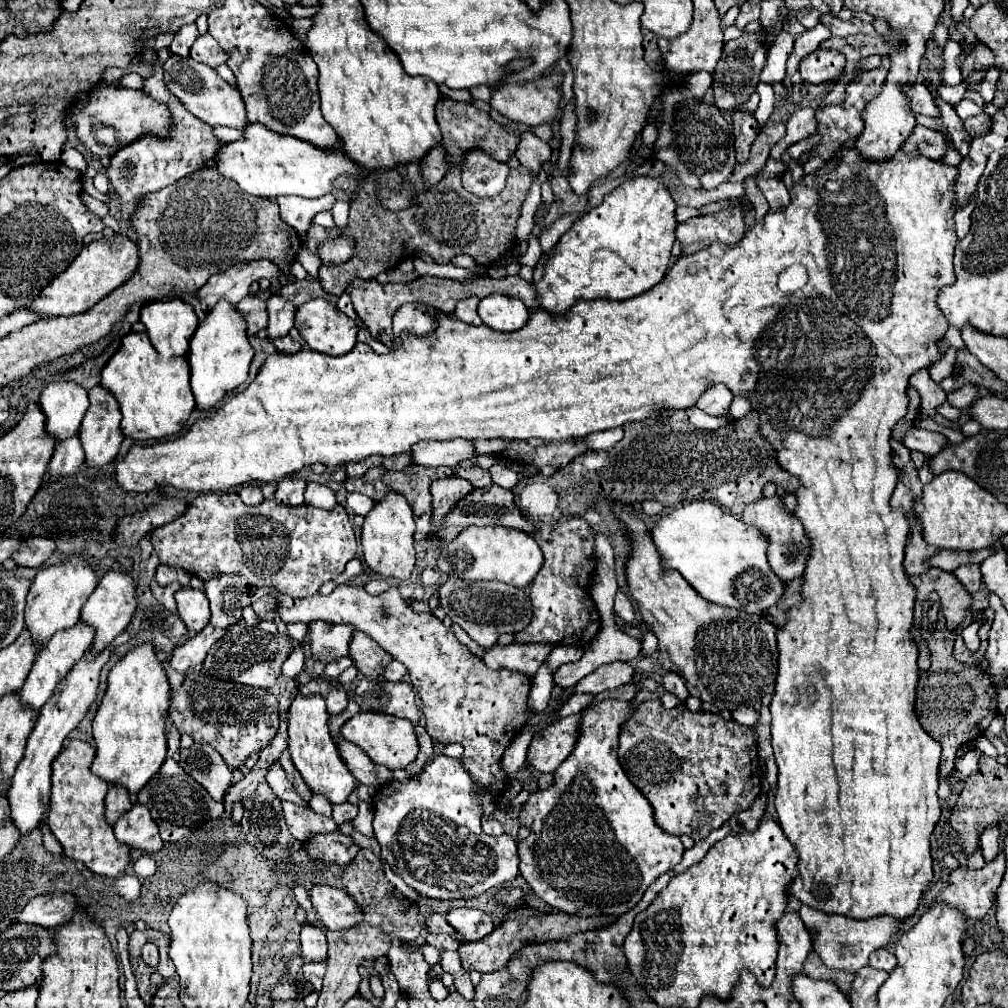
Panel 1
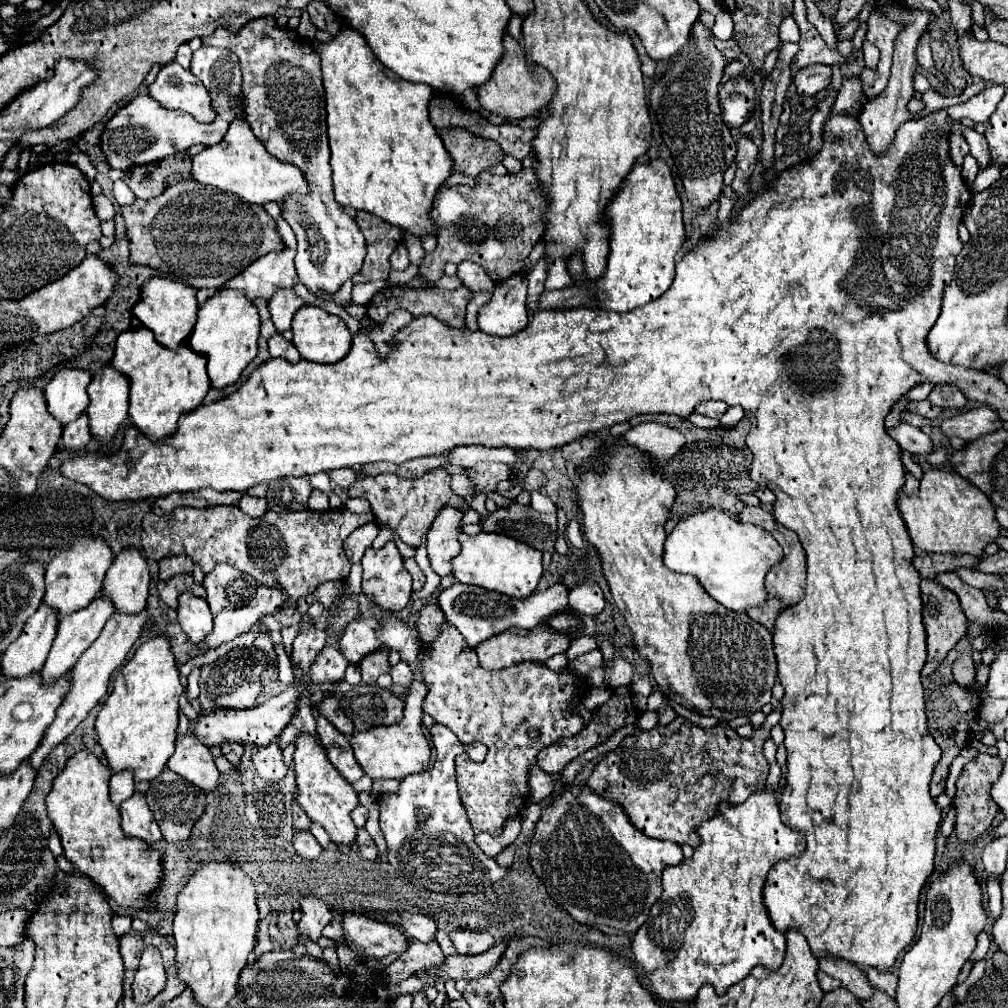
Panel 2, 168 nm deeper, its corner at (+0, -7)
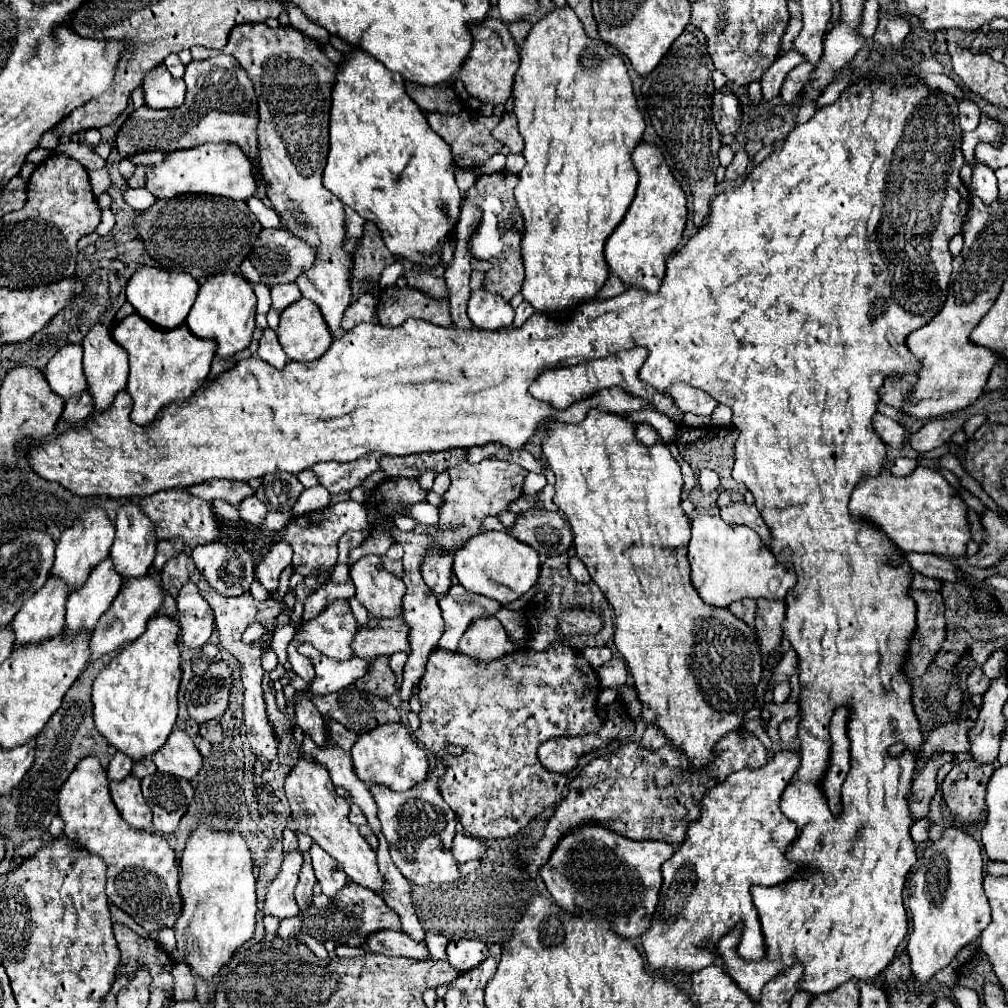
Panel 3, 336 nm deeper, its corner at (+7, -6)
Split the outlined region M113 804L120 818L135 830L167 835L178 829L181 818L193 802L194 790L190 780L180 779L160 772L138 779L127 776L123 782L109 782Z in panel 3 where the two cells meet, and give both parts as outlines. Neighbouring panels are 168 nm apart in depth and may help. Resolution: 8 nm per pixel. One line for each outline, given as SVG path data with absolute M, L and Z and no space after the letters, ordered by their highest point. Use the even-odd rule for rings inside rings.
M157 772L140 779L140 786L153 814L152 830L162 836L176 831L193 802L194 790L190 780Z
M127 776L123 782L109 782L109 789L113 804L123 822L135 827L135 830L153 831L153 814L142 795L138 778Z

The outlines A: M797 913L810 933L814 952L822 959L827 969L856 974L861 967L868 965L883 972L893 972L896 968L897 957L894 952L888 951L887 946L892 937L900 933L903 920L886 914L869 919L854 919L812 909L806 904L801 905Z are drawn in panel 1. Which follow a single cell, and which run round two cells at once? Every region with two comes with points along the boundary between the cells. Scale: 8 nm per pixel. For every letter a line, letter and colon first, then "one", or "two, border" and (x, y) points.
A: two, border (886, 947), (877, 948), (868, 957), (869, 964)

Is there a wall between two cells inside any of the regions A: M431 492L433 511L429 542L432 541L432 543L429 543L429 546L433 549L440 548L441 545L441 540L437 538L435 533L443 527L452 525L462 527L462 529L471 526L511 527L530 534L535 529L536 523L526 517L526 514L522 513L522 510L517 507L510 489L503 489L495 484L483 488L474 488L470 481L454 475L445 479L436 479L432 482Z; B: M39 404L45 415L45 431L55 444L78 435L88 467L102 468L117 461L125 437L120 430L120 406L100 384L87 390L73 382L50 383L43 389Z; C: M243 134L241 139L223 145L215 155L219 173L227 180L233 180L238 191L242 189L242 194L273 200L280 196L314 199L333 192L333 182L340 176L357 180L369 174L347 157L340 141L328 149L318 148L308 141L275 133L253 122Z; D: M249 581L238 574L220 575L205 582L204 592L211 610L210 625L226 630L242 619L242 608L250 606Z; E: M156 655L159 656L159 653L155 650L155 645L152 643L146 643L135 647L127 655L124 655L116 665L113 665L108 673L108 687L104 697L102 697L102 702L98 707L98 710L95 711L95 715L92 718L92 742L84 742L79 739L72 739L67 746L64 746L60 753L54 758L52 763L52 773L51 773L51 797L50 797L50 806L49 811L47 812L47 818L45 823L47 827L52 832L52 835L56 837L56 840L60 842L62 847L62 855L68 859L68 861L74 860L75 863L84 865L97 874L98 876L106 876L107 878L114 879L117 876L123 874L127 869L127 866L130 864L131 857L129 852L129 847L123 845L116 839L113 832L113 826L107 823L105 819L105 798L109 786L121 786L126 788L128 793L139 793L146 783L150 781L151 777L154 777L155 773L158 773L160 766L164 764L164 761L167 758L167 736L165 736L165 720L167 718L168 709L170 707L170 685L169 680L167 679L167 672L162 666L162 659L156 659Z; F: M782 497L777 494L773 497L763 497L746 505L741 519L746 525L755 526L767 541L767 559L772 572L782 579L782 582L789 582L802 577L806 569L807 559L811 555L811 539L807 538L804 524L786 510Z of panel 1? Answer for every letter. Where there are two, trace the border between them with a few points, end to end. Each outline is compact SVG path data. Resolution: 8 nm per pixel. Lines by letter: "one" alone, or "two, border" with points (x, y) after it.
A: two, border (474, 488), (465, 494), (444, 516), (443, 526)
B: two, border (87, 390), (88, 406), (81, 419), (78, 434)
C: one
D: one
E: two, border (93, 742), (94, 755), (89, 770), (101, 778), (108, 786)
F: one

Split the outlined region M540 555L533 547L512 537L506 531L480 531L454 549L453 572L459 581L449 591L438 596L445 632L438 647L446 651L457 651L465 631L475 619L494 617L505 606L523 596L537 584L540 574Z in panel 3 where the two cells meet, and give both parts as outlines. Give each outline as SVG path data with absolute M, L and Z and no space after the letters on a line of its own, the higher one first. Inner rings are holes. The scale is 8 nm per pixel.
M480 531L454 549L453 572L464 589L486 595L499 602L500 606L505 606L537 584L541 561L533 547L506 531Z
M460 584L451 585L445 595L438 596L438 605L445 624L438 647L452 652L457 651L463 634L475 619L494 617L500 610L499 602L464 589Z

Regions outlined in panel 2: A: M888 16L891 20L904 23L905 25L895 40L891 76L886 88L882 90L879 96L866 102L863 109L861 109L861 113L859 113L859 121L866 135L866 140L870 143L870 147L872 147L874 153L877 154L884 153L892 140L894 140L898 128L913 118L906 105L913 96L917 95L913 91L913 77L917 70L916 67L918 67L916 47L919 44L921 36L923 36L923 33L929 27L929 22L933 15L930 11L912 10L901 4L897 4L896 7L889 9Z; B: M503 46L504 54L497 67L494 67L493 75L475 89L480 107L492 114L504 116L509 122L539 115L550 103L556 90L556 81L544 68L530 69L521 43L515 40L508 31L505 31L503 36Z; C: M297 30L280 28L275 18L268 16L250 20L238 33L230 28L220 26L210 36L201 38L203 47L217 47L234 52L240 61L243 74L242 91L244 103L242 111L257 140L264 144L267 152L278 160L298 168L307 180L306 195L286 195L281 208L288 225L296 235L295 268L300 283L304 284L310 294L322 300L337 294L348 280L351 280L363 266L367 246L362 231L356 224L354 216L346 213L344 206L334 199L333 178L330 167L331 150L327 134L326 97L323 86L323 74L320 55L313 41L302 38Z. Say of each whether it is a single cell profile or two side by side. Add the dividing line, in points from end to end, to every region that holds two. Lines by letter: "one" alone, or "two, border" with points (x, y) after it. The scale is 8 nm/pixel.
A: one
B: one
C: one

